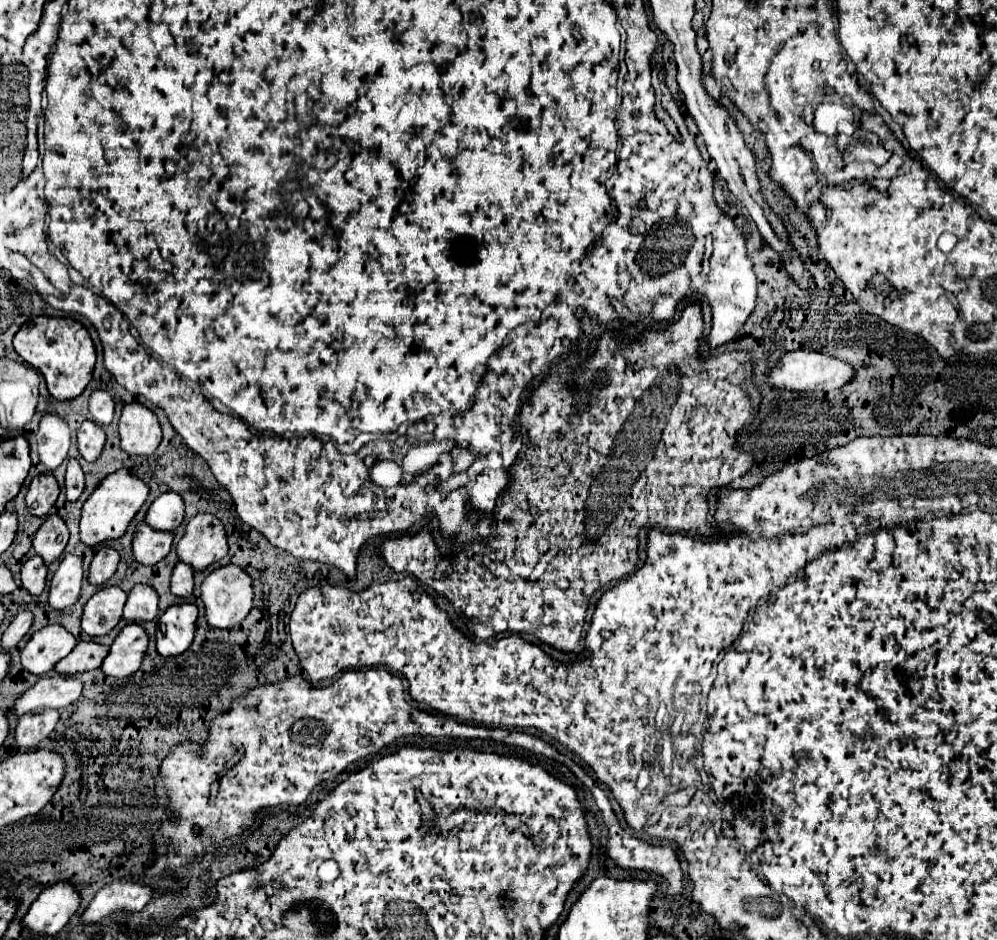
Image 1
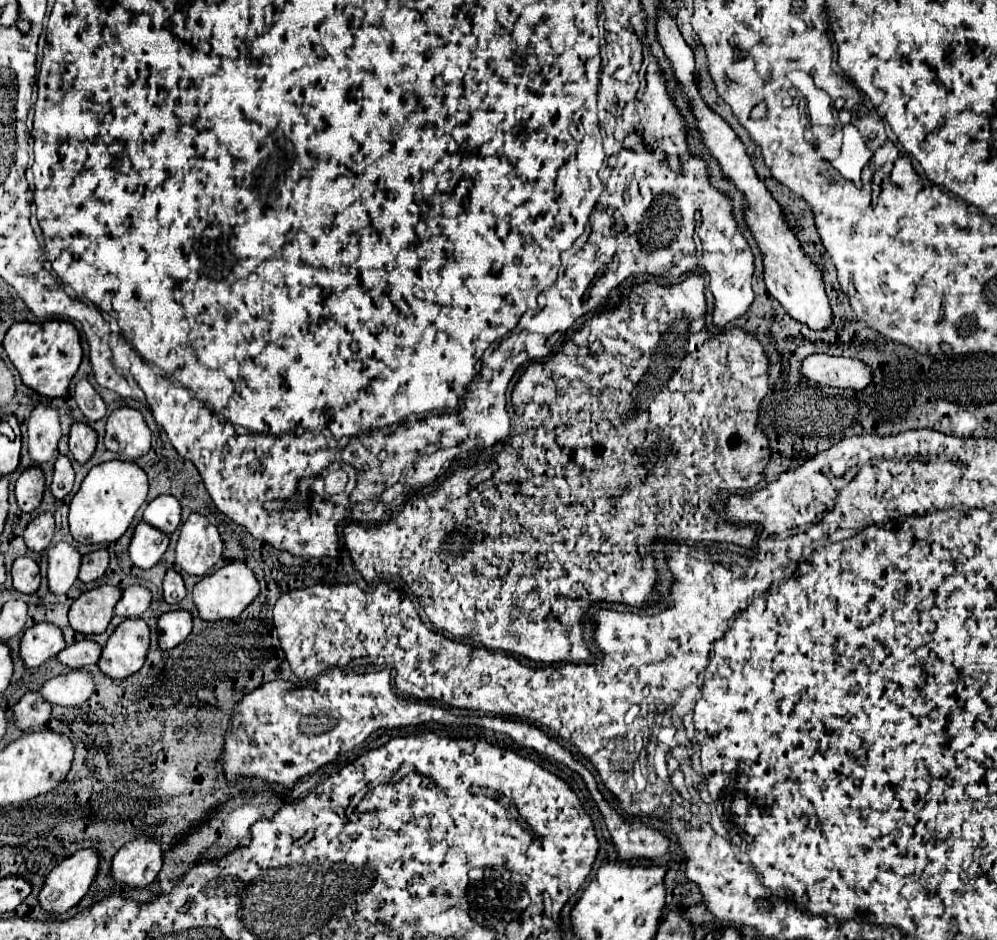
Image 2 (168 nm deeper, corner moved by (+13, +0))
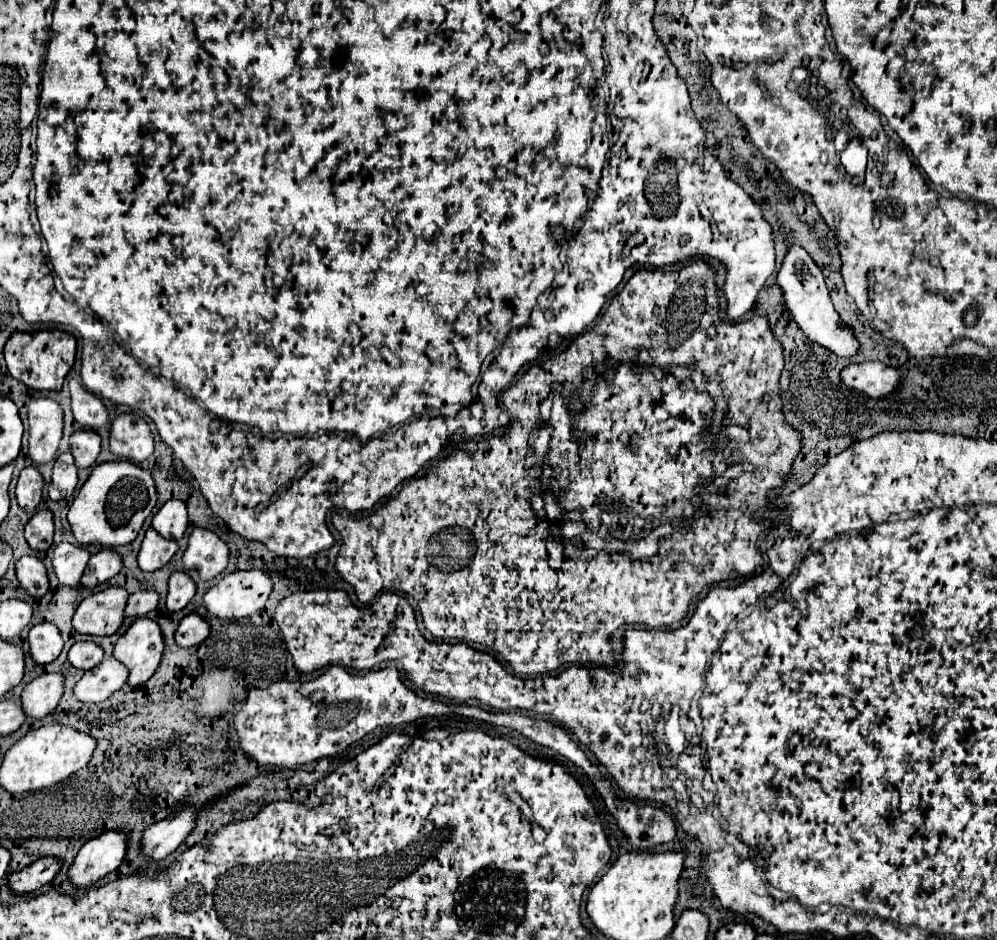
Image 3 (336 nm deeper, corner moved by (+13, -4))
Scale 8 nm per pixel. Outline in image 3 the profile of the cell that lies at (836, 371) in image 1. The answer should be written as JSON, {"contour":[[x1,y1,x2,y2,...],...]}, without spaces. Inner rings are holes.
{"contour":[[868,361,868,363,854,363,848,365,842,371,842,381,850,389,856,389,868,397,888,397,896,391,896,387,902,383,902,375,898,369,880,363,880,361]]}

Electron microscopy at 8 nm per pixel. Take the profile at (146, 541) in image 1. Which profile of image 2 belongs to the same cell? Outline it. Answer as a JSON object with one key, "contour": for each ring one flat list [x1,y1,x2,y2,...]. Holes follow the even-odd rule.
{"contour":[[140,521,134,529,132,541,128,545,128,557,136,567,150,569,160,561,168,543,170,543,170,539,166,533]]}

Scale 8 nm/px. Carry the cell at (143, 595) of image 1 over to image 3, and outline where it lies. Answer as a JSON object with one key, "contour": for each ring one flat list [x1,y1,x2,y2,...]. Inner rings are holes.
{"contour":[[136,591,130,595,126,605,126,617,146,617,146,613,154,611,158,605,156,591]]}

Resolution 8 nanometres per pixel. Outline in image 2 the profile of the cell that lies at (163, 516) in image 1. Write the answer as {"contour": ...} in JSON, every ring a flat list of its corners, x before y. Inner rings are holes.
{"contour":[[158,495,146,507,144,521,170,535,180,525,180,503,172,495]]}

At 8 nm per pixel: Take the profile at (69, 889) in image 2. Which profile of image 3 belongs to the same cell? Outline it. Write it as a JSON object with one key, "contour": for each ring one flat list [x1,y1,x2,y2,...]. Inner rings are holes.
{"contour":[[106,831,86,841,68,871,70,881,78,887,86,887,96,883,100,877,116,871,126,855,126,847,128,833,124,831]]}

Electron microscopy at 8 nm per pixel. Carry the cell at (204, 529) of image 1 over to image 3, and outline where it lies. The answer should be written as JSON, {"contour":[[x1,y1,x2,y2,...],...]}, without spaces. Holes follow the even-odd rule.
{"contour":[[194,529,188,539,188,549,182,557,184,567,208,581,218,577,228,565,228,545,208,529]]}

